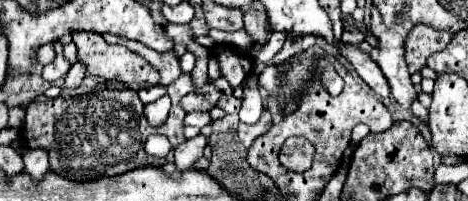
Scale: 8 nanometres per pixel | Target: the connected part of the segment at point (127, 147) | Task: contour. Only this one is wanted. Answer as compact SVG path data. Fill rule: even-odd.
M183 73L173 83L173 109L169 113L167 123L161 129L155 129L147 123L143 115L143 103L131 89L103 89L65 99L47 99L45 95L39 95L27 107L27 119L21 135L27 147L45 147L49 151L51 169L71 181L91 181L103 175L119 175L145 165L161 167L173 161L173 149L185 141L185 109L181 107L181 99L189 91L193 91L193 83L191 77ZM153 133L163 133L169 139L171 153L167 157L151 157L145 153L145 139Z

